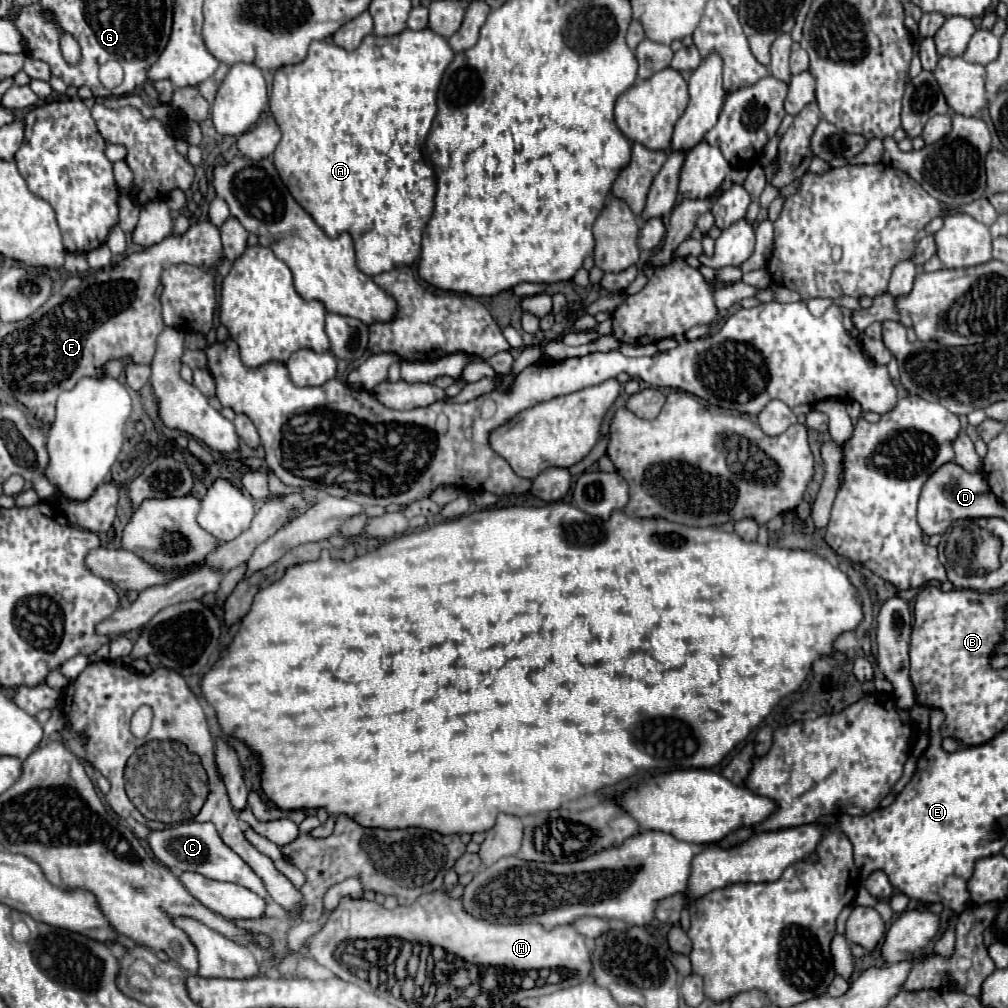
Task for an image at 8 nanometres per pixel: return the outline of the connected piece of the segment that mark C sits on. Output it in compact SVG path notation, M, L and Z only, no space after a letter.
M181 822L173 828L167 830L157 830L149 834L149 846L155 854L155 858L167 866L167 868L175 868L181 872L197 872L209 880L225 880L225 882L235 882L241 884L249 890L253 890L259 896L267 896L267 890L261 882L261 878L243 862L241 856L237 856L229 846L225 846L225 842L219 838L215 826L211 822Z

